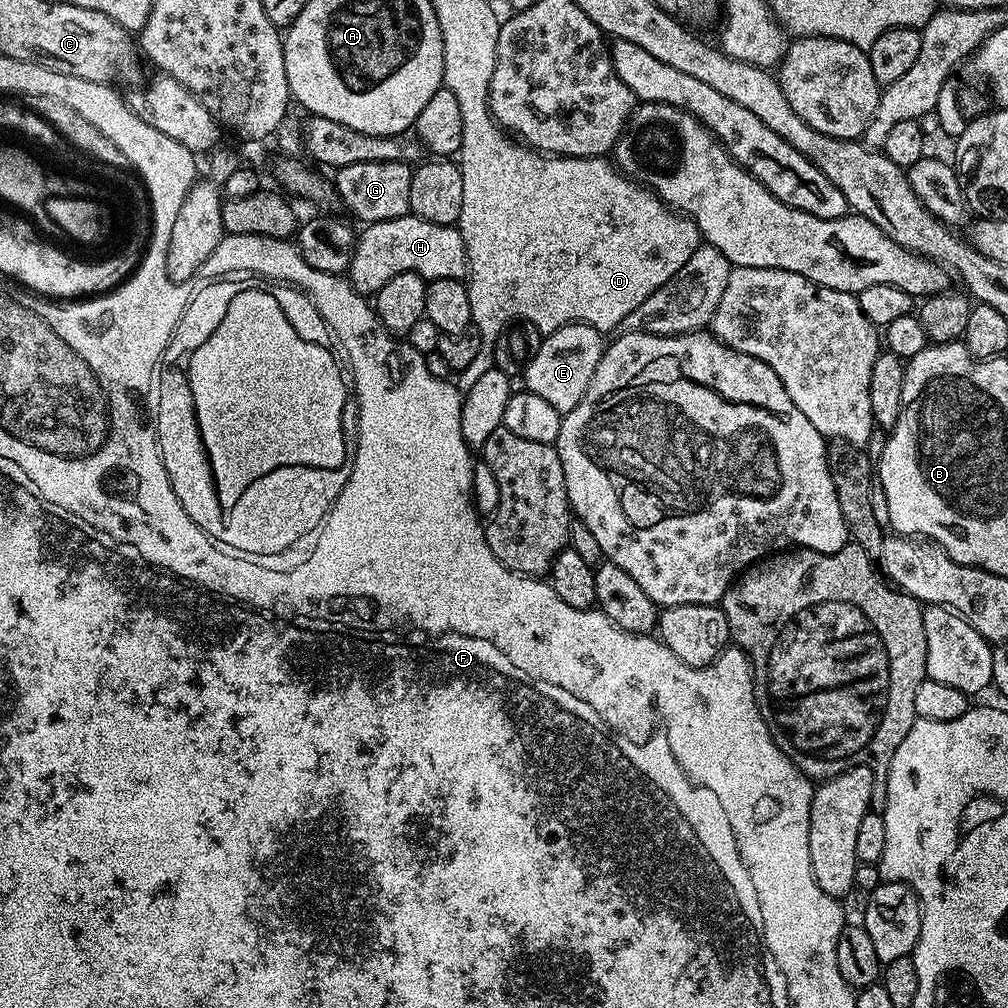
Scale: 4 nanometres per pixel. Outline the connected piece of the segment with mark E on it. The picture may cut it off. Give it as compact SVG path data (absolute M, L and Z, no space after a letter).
M567 324L558 330L547 333L541 340L544 341L541 344L539 341L535 345L532 357L523 365L523 387L527 391L538 394L538 398L543 398L545 402L550 402L550 406L554 406L554 410L558 410L561 414L574 410L574 406L578 406L578 402L582 402L582 394L586 394L586 390L594 378L594 370L598 370L598 362L606 347L605 337L597 328L591 328L588 324Z

